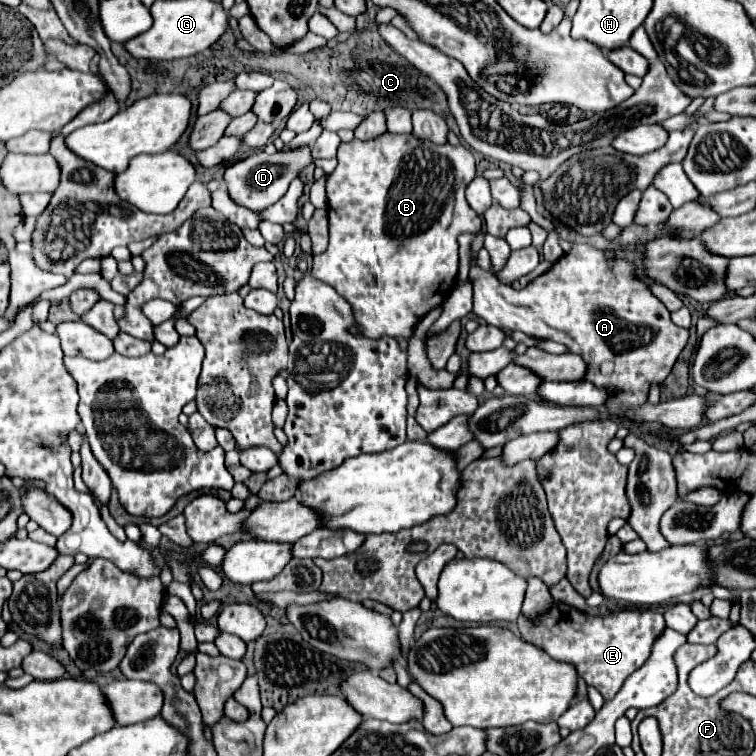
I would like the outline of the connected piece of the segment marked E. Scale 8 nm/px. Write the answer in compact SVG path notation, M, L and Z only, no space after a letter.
M563 603L553 605L537 625L531 625L523 615L519 615L517 625L525 641L537 645L557 661L575 665L579 677L585 679L587 685L597 687L605 699L613 697L625 679L649 659L653 641L657 641L667 627L663 615L657 611L635 609L617 611L607 617L589 617Z

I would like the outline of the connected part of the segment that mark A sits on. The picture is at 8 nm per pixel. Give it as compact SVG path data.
M483 233L477 235L473 243L473 263L471 263L471 277L473 277L473 313L489 325L495 325L503 331L517 329L535 339L549 339L563 343L567 351L581 355L587 363L587 371L583 381L593 383L599 389L613 391L613 397L607 399L605 409L611 417L619 419L625 417L625 409L639 407L647 403L647 393L653 383L661 385L669 375L673 363L677 361L679 353L683 351L689 331L681 329L671 323L667 307L647 289L643 281L635 275L635 265L629 261L617 259L615 267L609 269L601 249L591 245L573 245L573 249L563 255L549 271L533 279L527 287L515 289L511 285L501 283L495 275L475 267L477 251L483 247Z

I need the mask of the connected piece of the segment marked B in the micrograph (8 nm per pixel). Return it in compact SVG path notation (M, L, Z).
M383 133L375 139L369 141L361 141L361 139L353 139L347 143L339 145L337 151L337 159L339 165L335 167L335 171L329 175L327 179L327 199L329 199L329 247L325 253L315 255L313 257L313 269L311 275L327 285L331 285L333 289L337 289L337 293L341 293L351 305L353 305L353 313L355 313L355 321L357 321L357 331L365 333L367 337L381 337L381 335L391 335L391 337L405 337L409 339L415 331L415 325L419 323L421 317L425 317L431 309L441 307L445 303L445 299L449 297L449 293L455 287L457 281L457 269L459 269L459 243L457 237L461 233L477 233L477 229L481 229L481 219L477 213L473 213L465 201L465 187L473 181L475 177L475 159L471 155L471 151L467 147L453 147L449 143L437 145L433 141L423 141L419 137L415 137L413 133L405 133L405 135L393 135L393 133Z

